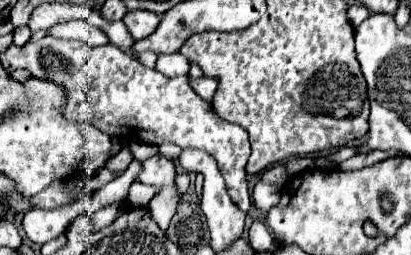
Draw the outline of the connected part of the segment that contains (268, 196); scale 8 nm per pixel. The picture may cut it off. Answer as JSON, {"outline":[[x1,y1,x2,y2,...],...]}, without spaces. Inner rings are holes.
{"outline":[[258,181,256,187,254,187,254,193,252,193,252,199,254,199,254,205,256,205,260,211,266,213,266,211,270,211,274,205,278,205,278,201,280,201,280,187]]}

